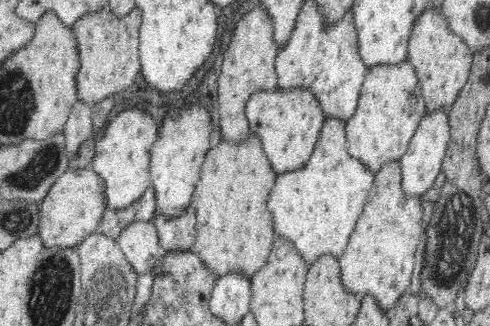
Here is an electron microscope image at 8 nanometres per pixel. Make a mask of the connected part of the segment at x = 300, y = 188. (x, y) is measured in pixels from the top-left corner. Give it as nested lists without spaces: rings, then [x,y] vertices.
[[[327,119],[309,163],[301,171],[277,177],[269,195],[275,233],[293,241],[307,263],[317,261],[321,255],[341,257],[363,211],[371,185],[373,175],[347,153],[345,123],[339,119]]]

